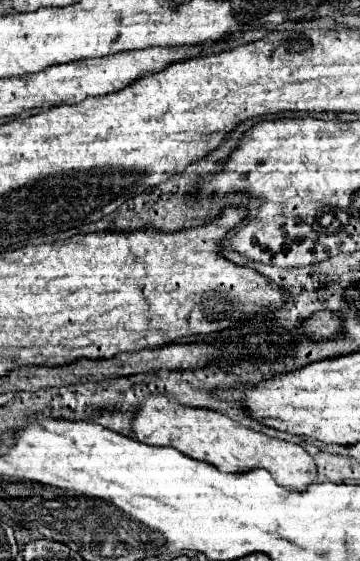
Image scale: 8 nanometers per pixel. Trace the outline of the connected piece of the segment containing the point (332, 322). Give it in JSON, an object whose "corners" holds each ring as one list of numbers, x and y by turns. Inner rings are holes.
{"corners":[[321,311,319,315,313,315,303,323,303,333,307,333,311,339,327,339,339,333,341,329,341,317,329,311]]}

